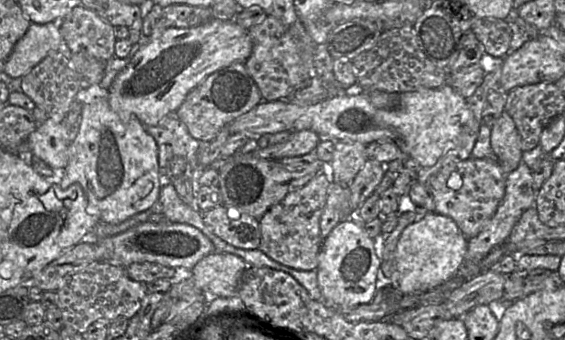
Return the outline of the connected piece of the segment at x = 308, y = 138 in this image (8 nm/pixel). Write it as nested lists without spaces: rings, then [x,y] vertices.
[[[311,130],[294,131],[286,142],[256,149],[256,155],[273,160],[302,156],[313,151],[320,140],[318,134]]]

